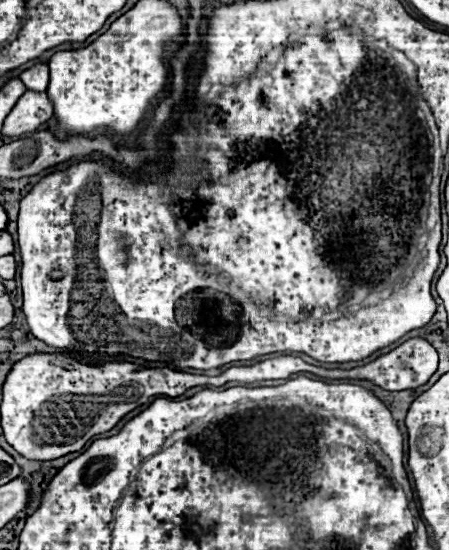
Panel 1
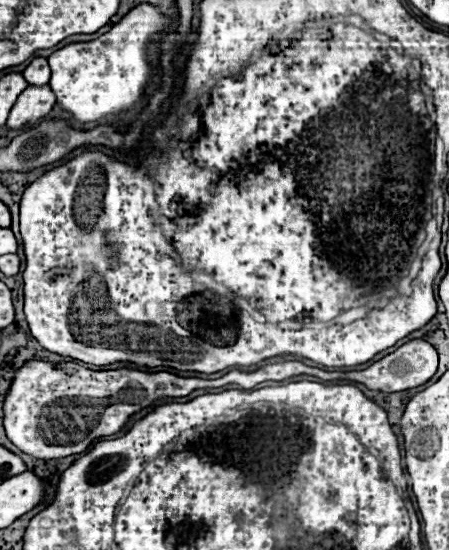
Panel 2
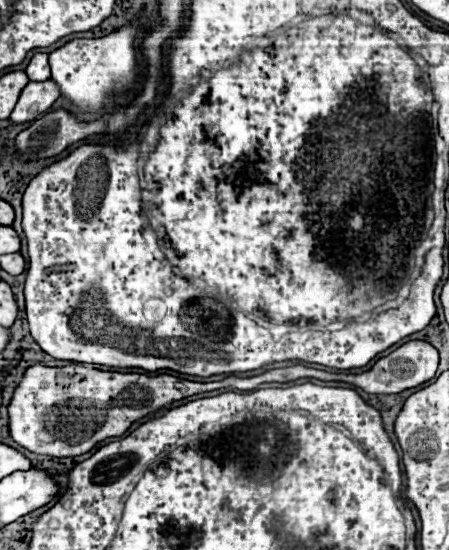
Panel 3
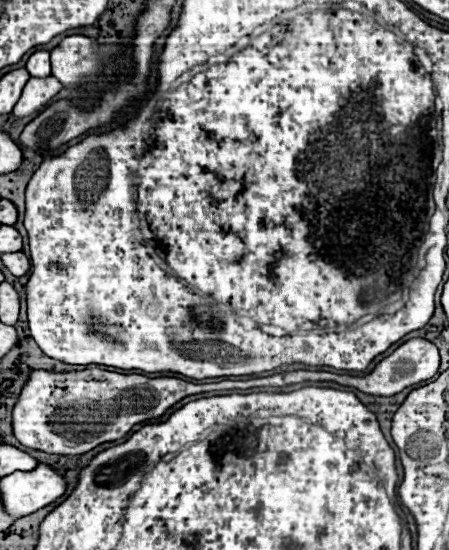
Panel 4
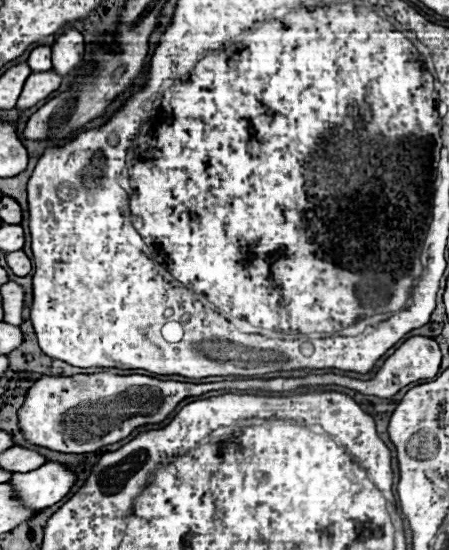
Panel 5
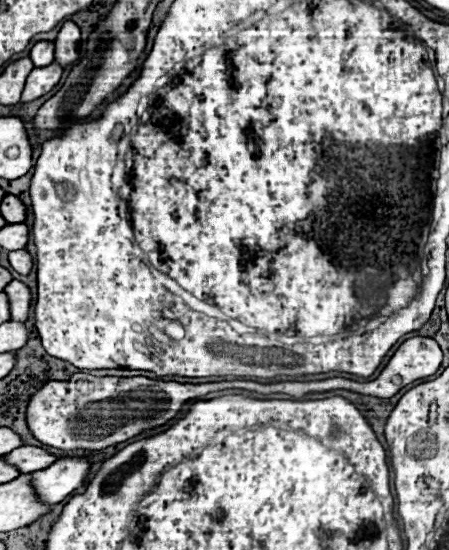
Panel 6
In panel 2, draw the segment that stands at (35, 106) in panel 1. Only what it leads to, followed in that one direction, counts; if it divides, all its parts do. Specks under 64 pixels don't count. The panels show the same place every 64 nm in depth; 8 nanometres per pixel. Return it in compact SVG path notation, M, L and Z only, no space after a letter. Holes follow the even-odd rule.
M28 86L14 104L6 126L8 128L32 128L36 122L40 122L44 116L50 114L52 106L56 104L56 98L50 90L50 86Z

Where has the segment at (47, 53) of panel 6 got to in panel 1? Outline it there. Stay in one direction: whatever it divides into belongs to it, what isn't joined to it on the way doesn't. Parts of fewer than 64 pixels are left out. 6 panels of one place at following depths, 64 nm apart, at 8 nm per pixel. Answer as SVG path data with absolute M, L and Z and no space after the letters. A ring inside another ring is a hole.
M34 64L32 68L24 70L20 78L28 90L44 92L48 88L48 64Z

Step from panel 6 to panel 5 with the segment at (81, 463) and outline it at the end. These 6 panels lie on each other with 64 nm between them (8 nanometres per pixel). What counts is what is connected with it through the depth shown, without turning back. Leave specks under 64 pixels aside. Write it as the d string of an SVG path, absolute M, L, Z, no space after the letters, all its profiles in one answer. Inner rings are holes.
M48 462L30 474L12 474L16 496L32 510L44 510L60 502L76 482L76 470L60 462Z

